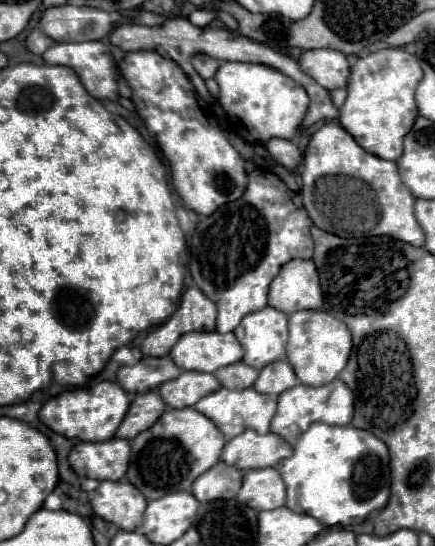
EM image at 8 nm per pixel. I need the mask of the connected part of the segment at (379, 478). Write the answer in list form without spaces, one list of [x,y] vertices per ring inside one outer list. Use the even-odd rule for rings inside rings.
[[[312,423],[294,445],[294,453],[276,469],[286,483],[286,507],[304,511],[320,523],[350,527],[362,523],[372,511],[386,507],[390,497],[388,447],[376,435],[352,425],[332,427]]]

